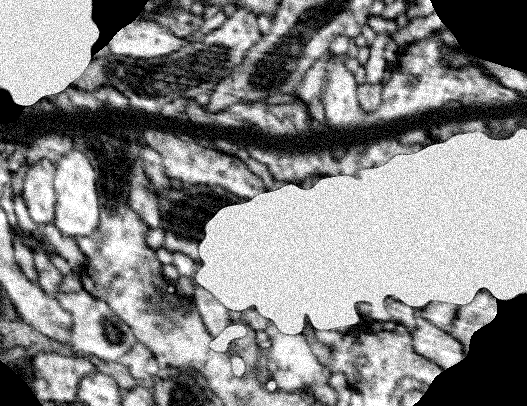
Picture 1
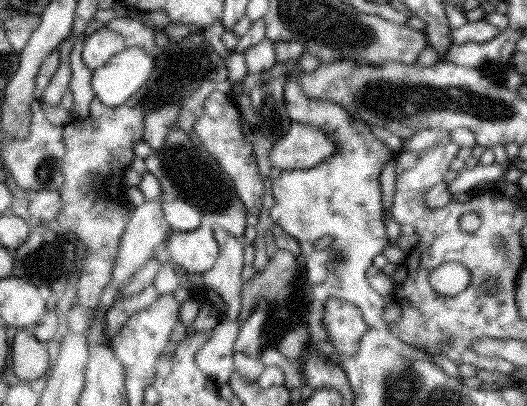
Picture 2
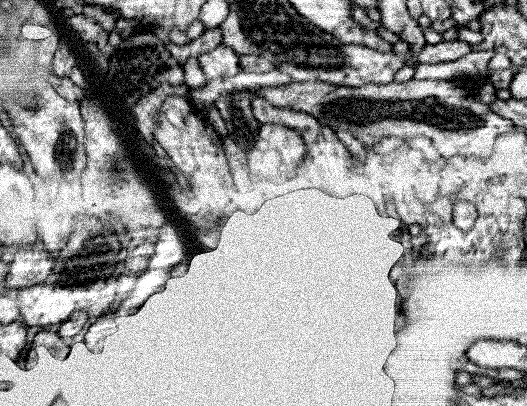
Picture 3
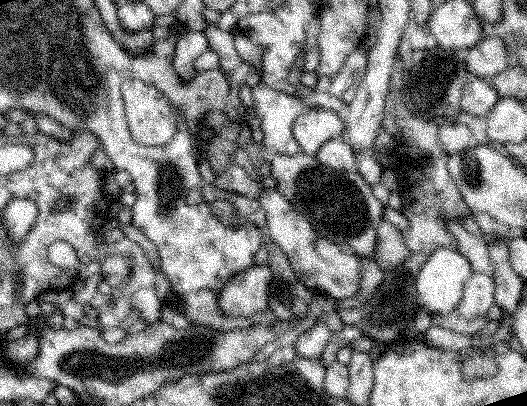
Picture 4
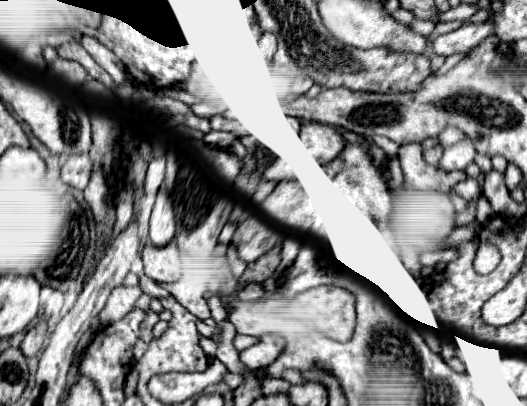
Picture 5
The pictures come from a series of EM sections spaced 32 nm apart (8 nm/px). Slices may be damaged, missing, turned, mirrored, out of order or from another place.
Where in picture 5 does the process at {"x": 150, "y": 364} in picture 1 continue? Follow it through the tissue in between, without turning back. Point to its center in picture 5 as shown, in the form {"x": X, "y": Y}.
{"x": 77, "y": 172}

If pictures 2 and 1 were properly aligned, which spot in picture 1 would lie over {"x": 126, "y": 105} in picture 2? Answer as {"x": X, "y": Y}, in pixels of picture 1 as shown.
{"x": 103, "y": 214}

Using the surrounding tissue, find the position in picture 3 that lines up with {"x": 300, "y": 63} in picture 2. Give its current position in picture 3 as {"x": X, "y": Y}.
{"x": 271, "y": 79}

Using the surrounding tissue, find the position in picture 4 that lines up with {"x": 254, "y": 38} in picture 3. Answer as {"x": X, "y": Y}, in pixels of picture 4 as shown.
{"x": 292, "y": 378}

